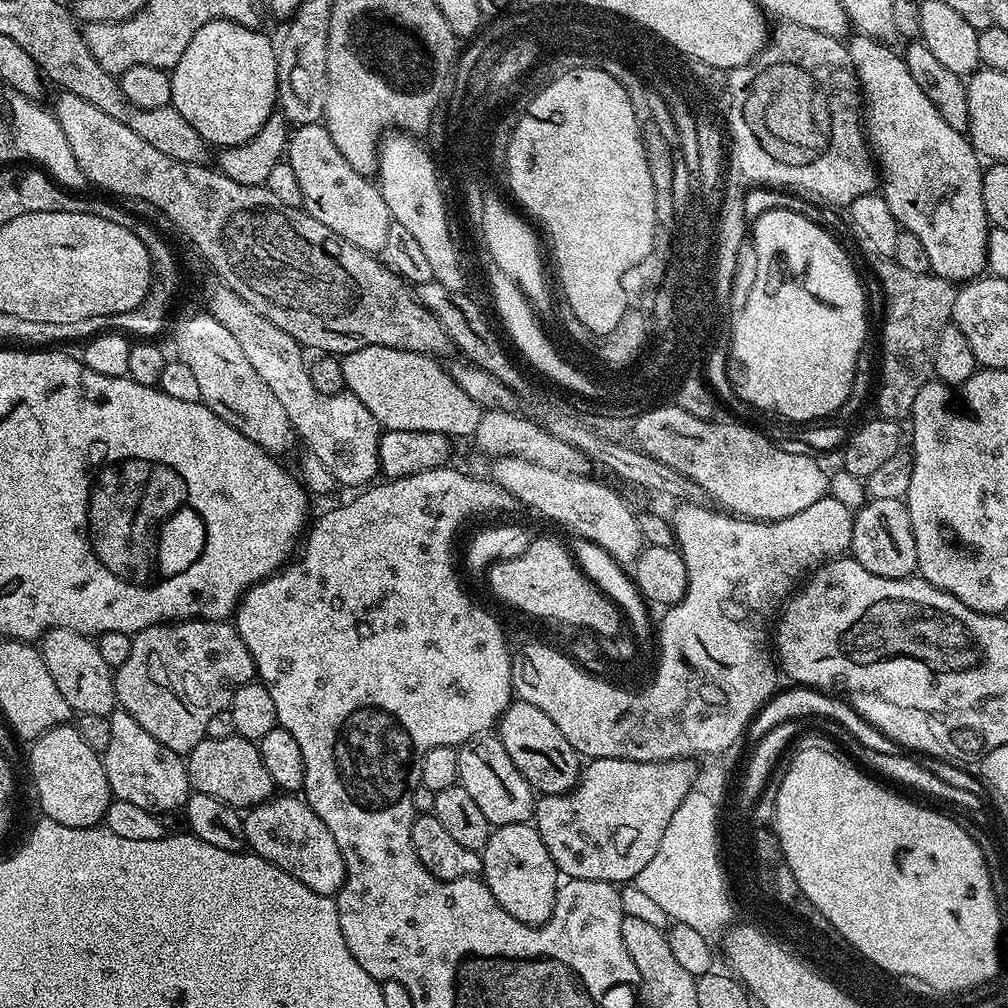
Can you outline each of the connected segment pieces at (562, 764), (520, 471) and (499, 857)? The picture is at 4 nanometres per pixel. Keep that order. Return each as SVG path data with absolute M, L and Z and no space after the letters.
M528 698L517 699L509 704L508 709L500 716L498 735L502 746L506 746L506 754L510 754L510 762L514 762L514 766L518 766L522 778L526 778L526 782L537 793L553 796L568 792L571 788L576 787L582 771L582 757L577 745L566 742L566 734L562 734L562 730L558 730L558 726L554 726L554 722L550 722L550 718L546 718L546 714L542 714L540 704L536 702L531 704L530 701L531 699Z
M497 456L491 461L487 475L498 486L512 495L513 501L533 508L540 516L569 528L573 537L602 546L606 554L621 566L635 565L645 547L638 530L637 513L614 489L591 480L591 475L550 470L550 466L538 466L517 456Z
M531 823L502 824L493 827L482 853L484 871L482 879L490 894L518 922L523 924L545 924L554 910L558 873L546 850L546 842Z

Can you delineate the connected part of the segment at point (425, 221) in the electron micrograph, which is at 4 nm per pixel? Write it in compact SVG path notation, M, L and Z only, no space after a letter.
M399 130L393 131L381 139L378 187L382 198L386 198L386 206L390 210L393 221L406 226L406 231L418 241L424 256L428 259L433 281L446 286L446 290L464 292L466 288L464 286L464 268L460 265L460 252L456 249L456 240L452 237L451 226L448 225L450 217L446 212L443 190L440 186L440 173L433 153L423 143L420 145L416 140L419 139Z

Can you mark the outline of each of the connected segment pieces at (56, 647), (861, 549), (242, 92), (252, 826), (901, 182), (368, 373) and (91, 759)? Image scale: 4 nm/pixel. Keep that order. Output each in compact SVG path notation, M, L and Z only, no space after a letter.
M49 628L40 637L38 647L40 657L46 662L46 670L50 670L50 678L54 678L54 686L58 686L58 694L66 698L73 713L111 717L117 707L114 670L106 666L102 654L98 654L93 637L83 636L69 628Z
M894 498L869 499L861 508L855 509L850 556L878 578L897 580L913 575L916 572L918 550L907 503Z
M211 20L206 22L206 26L202 26L202 30L198 30L198 34L194 34L194 38L190 38L190 46L186 46L186 50L182 54L182 58L178 58L176 67L171 69L170 75L172 78L172 107L178 110L178 114L182 114L182 118L186 118L186 122L190 122L190 126L194 126L194 130L198 130L198 134L202 134L202 138L208 141L209 145L212 146L223 146L229 148L235 144L244 144L250 138L254 138L254 134L258 134L258 130L262 130L262 126L266 126L266 122L273 114L274 109L277 107L277 89L276 89L276 53L277 49L274 47L274 44L271 44L266 37L263 36L263 31L257 30L255 28L247 28L241 24L235 24L229 20Z
M276 794L271 800L264 800L247 809L242 819L247 847L266 862L298 878L302 886L310 886L310 890L323 896L335 897L344 885L346 866L342 850L338 850L334 834L326 830L326 822L314 814L307 799L296 794Z
M856 34L847 41L848 53L850 54L850 62L856 68L856 78L860 82L860 91L862 93L862 120L866 125L866 139L870 145L871 151L874 153L875 163L878 165L878 176L882 181L882 195L886 198L886 206L890 206L890 214L894 214L896 221L900 223L901 229L910 234L915 234L921 240L922 247L926 250L926 255L930 258L931 275L940 276L944 280L953 282L967 282L976 279L985 271L988 263L987 242L990 229L990 221L986 214L986 206L982 202L982 182L984 181L984 173L982 171L982 160L975 148L972 147L971 140L967 135L958 130L954 130L954 126L949 126L942 114L938 114L938 110L934 110L934 102L930 102L930 98L926 98L926 94L922 94L922 86L918 86L918 82L914 82L914 78L910 74L910 70L906 70L906 62L903 55L899 51L895 52L892 48L887 48L887 43L872 40L863 34Z
M366 346L357 352L351 352L343 357L344 382L347 391L360 399L362 406L378 418L381 429L384 430L430 430L441 432L453 438L459 436L475 437L482 411L479 404L458 386L447 367L443 368L440 362L433 357L424 355L423 352L407 352L386 346Z
M71 723L60 724L49 732L43 732L31 741L32 753L27 753L26 764L32 767L32 780L36 783L36 796L47 819L62 822L62 826L95 828L103 821L113 794L108 785L101 753L86 746L79 727Z

